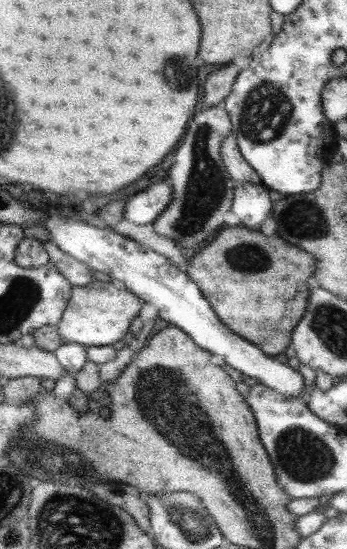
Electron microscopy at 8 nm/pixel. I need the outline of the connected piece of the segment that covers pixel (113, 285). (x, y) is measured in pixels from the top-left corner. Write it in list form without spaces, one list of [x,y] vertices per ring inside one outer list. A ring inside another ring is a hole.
[[[92,282],[88,286],[74,286],[68,307],[62,314],[62,321],[57,326],[58,334],[62,339],[68,339],[69,343],[82,344],[84,346],[121,346],[129,341],[130,323],[139,316],[143,302],[130,291],[116,282]]]

